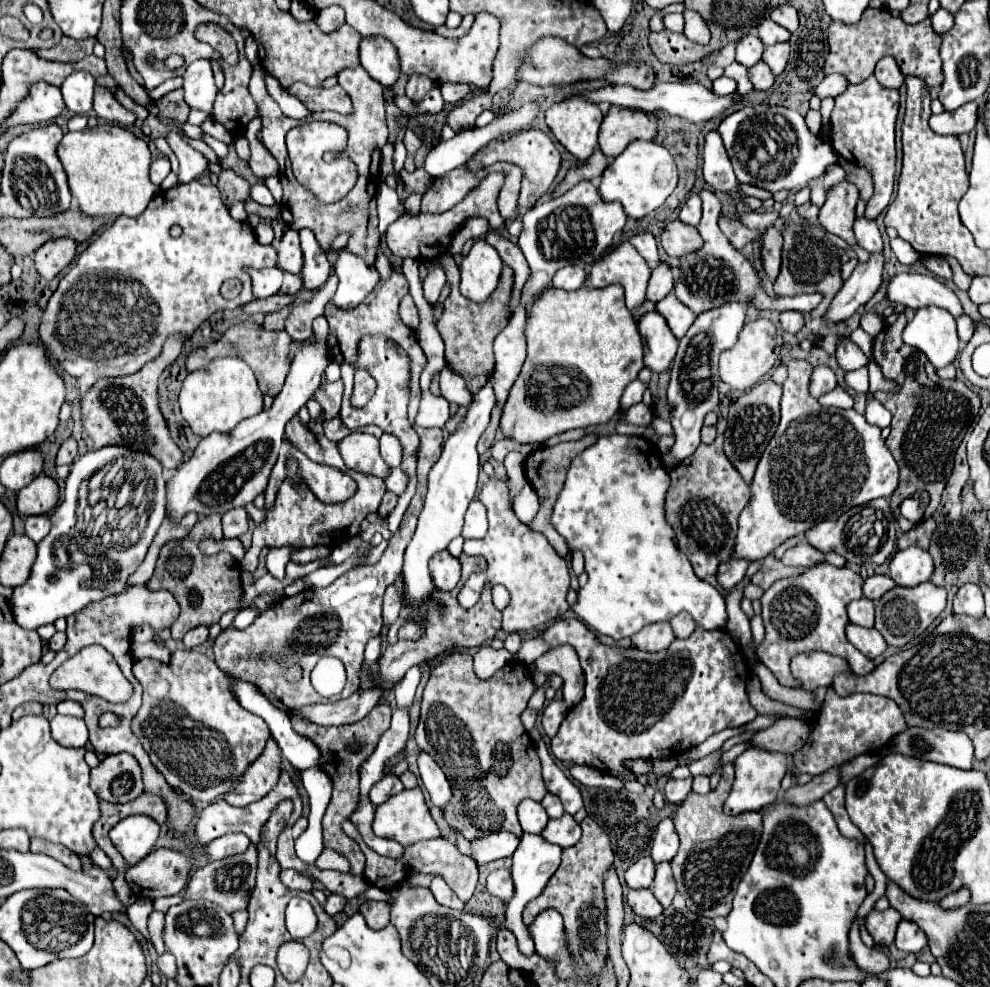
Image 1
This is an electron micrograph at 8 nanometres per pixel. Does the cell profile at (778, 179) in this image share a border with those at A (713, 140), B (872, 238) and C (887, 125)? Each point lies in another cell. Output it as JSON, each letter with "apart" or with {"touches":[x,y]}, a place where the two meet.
{"A":{"touches":[728,157]},"B":"apart","C":{"touches":[833,149]}}

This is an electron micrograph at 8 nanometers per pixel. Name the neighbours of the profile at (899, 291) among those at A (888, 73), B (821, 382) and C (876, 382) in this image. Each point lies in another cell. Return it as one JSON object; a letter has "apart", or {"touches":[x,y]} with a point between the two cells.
{"A":"apart","B":"apart","C":"apart"}

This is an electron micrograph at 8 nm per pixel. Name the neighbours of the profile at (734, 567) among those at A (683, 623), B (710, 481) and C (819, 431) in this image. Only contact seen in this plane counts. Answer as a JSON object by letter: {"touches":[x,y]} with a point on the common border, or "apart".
{"A":"apart","B":{"touches":[719,565]},"C":{"touches":[741,558]}}

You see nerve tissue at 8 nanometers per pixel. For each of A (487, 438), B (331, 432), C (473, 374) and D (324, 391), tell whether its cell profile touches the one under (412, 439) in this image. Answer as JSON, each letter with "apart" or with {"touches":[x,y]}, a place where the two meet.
{"A":"apart","B":{"touches":[344,424]},"C":"apart","D":{"touches":[341,397]}}

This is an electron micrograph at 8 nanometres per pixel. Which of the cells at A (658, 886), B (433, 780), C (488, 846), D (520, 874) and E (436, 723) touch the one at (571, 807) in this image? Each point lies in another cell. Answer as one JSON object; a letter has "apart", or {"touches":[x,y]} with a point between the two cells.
{"A":"apart","B":"apart","C":"apart","D":"apart","E":{"touches":[540,768]}}

